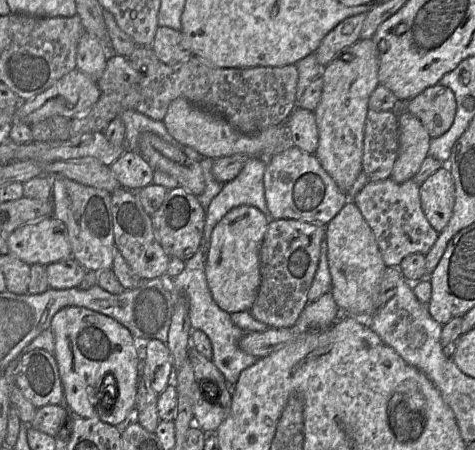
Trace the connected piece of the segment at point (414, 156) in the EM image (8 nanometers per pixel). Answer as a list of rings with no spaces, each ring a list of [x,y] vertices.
[[[407,110],[398,114],[399,149],[390,178],[403,183],[412,179],[428,156],[431,136],[421,121]]]

